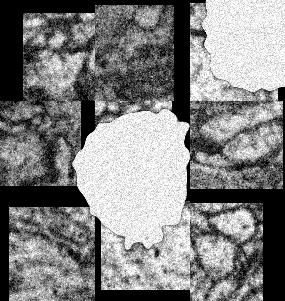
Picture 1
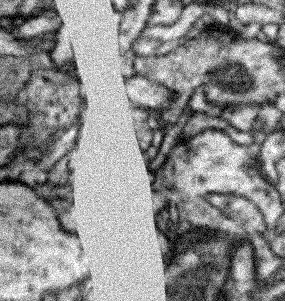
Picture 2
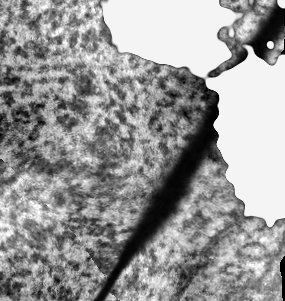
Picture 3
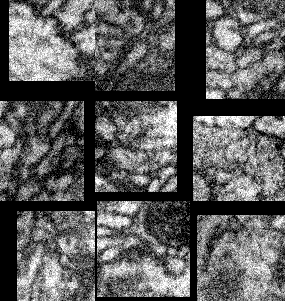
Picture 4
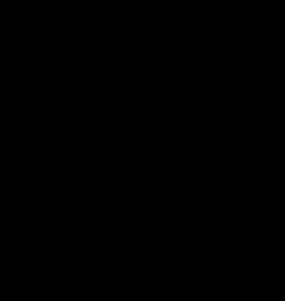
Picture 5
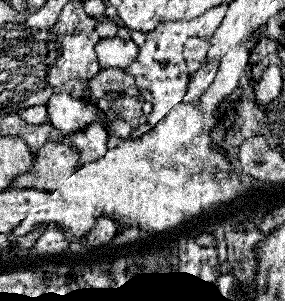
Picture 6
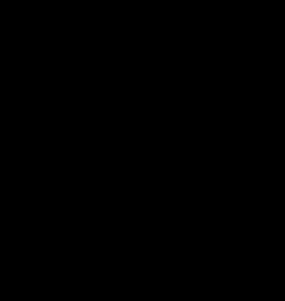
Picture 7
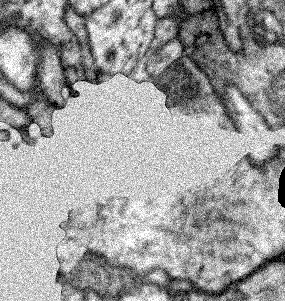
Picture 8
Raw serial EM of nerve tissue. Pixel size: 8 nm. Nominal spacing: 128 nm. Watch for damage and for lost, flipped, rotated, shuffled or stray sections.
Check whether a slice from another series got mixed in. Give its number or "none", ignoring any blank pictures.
3

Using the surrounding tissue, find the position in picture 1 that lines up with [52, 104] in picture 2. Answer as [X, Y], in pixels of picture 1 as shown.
[157, 41]

